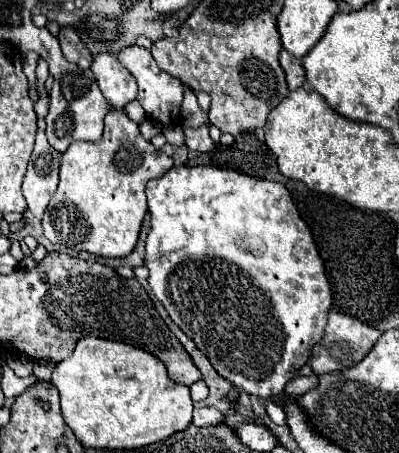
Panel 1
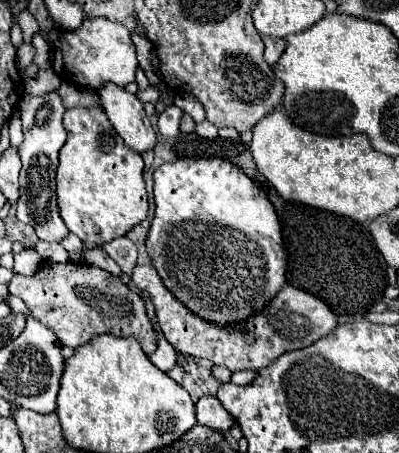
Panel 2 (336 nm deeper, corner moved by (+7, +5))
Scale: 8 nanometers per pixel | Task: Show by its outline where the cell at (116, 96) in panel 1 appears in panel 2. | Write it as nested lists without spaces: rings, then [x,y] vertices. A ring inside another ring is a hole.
[[[101,86],[99,96],[105,114],[127,148],[143,154],[157,146],[157,134],[135,94],[129,94],[119,86]]]

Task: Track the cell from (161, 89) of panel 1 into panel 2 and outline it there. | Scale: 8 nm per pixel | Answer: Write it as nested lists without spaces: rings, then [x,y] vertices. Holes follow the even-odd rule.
[[[99,16],[83,18],[81,26],[75,30],[65,30],[59,26],[51,28],[47,40],[53,46],[53,70],[61,80],[93,90],[107,82],[117,84],[121,88],[129,82],[135,82],[135,46],[131,42],[131,32],[121,22]]]

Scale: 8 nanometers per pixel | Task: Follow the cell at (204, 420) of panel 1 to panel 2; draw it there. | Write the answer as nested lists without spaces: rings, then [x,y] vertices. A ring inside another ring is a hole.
[[[201,396],[195,406],[197,406],[197,422],[201,426],[225,434],[235,424],[233,418],[229,418],[229,412],[221,406],[221,402],[215,396]]]

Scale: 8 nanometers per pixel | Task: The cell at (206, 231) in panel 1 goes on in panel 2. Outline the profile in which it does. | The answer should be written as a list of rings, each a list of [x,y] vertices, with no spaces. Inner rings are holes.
[[[175,157],[168,161],[167,164],[159,166],[153,174],[155,178],[155,218],[151,222],[151,230],[147,236],[147,252],[151,256],[151,264],[157,270],[157,274],[161,276],[161,280],[165,282],[165,286],[175,294],[175,298],[179,298],[181,302],[185,302],[185,306],[189,306],[189,310],[193,310],[193,314],[201,316],[201,318],[209,318],[211,322],[221,322],[221,326],[225,324],[243,324],[243,320],[247,320],[251,314],[257,312],[257,308],[261,310],[263,306],[269,304],[269,300],[273,298],[273,294],[277,294],[277,290],[285,284],[285,272],[287,272],[287,254],[285,254],[285,246],[283,246],[283,236],[281,236],[281,224],[277,220],[275,208],[271,206],[271,202],[267,200],[265,192],[239,168],[233,166],[231,162],[223,160],[223,158],[187,158]]]

